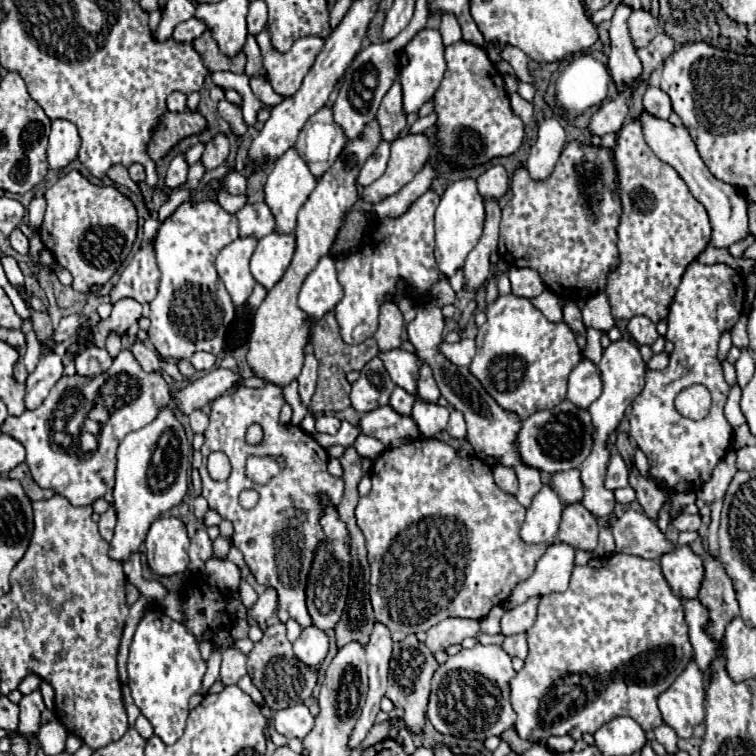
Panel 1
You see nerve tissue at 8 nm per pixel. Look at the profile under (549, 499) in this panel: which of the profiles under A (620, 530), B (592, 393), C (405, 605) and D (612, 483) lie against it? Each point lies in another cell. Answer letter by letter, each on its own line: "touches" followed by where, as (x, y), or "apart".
A: apart
B: apart
C: touches (526, 541)
D: apart

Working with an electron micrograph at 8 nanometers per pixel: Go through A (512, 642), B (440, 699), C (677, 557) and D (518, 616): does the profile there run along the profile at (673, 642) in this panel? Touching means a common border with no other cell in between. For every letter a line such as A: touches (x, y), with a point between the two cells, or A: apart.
A: touches (527, 645)
B: touches (510, 700)
C: touches (666, 579)
D: touches (536, 615)

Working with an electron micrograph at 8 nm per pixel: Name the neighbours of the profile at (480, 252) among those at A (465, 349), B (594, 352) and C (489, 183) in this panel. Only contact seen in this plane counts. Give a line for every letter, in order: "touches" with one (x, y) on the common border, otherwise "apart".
A: apart
B: apart
C: touches (492, 199)

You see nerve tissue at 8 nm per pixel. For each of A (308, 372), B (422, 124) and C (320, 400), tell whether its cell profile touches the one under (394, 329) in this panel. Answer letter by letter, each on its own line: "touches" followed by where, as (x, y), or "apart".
A: apart
B: apart
C: touches (375, 343)

